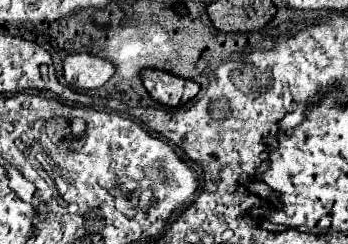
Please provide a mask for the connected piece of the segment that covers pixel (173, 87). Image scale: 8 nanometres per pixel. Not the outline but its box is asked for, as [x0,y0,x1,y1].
[141,69,199,107]

